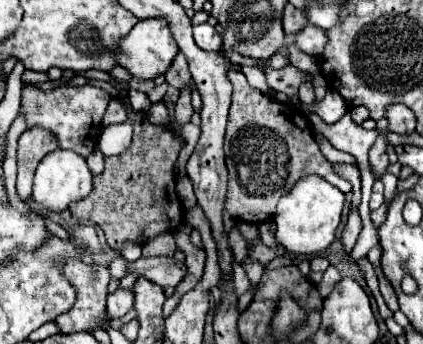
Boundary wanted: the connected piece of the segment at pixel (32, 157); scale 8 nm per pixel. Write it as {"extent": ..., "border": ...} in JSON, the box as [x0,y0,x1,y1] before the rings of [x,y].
{"extent":[16,128,58,200],"border":[[[40,128],[26,130],[18,138],[18,178],[16,178],[16,190],[22,200],[30,198],[32,192],[32,176],[36,172],[36,166],[40,160],[54,152],[58,148],[56,138],[50,132],[44,132]]]}

